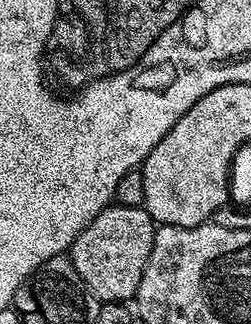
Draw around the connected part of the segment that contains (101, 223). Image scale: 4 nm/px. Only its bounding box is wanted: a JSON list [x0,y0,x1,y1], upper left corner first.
[71,203,155,304]

